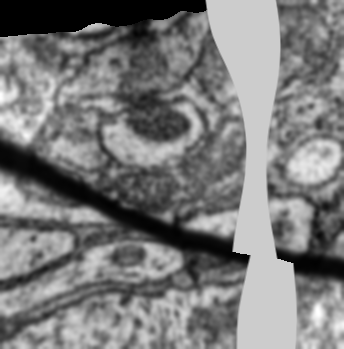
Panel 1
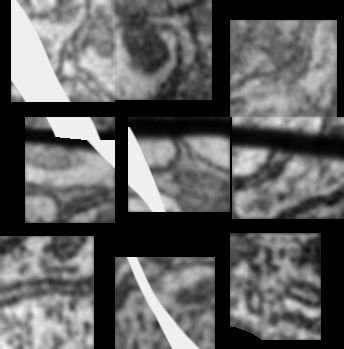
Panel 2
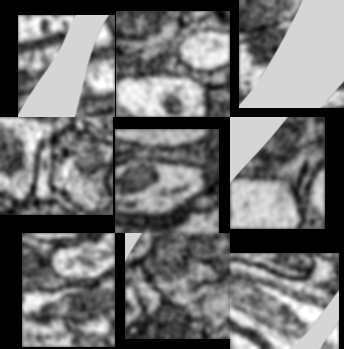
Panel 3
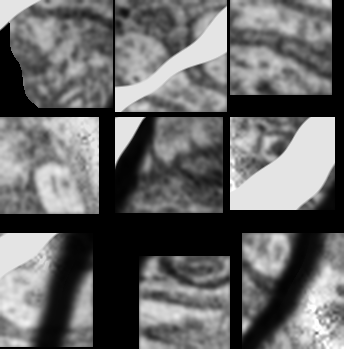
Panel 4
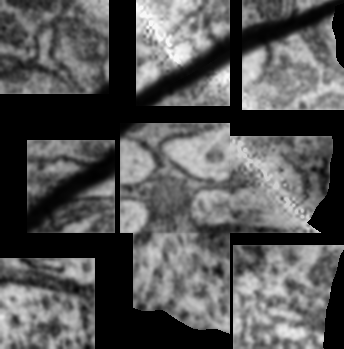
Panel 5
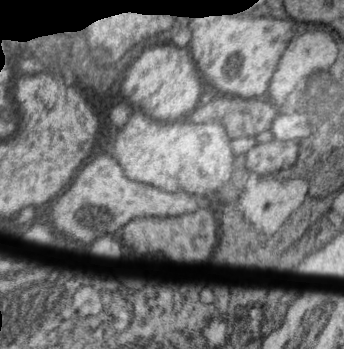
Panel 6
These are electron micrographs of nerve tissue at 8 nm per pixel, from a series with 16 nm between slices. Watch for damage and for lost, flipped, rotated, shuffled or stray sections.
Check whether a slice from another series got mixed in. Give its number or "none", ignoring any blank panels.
6

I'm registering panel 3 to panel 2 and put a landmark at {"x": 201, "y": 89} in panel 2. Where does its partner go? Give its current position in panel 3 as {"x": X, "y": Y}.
{"x": 177, "y": 325}

